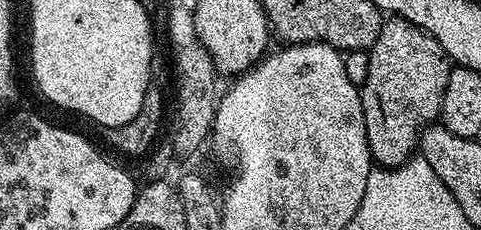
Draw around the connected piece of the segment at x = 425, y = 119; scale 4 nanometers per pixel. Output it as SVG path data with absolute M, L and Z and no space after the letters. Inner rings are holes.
M395 16L385 17L378 32L378 40L374 40L371 50L367 53L369 72L365 82L360 86L360 99L372 161L380 168L401 166L403 162L413 157L420 140L420 133L439 119L442 96L446 92L446 80L450 80L453 63L433 34L427 34L425 30L410 24L405 18Z

